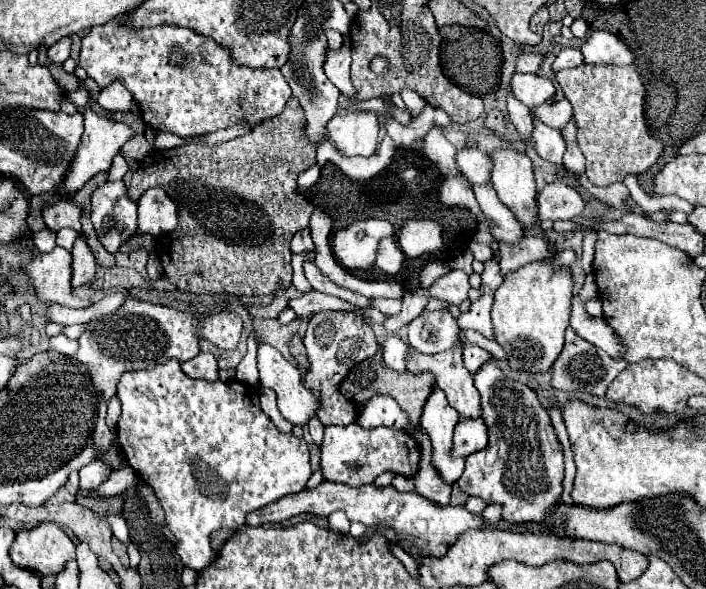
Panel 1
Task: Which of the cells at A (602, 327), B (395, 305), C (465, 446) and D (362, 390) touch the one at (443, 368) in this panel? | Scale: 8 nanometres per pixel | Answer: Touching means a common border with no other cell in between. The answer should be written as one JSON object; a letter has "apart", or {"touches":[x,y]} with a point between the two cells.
{"A":"apart","B":"apart","C":{"touches":[470,418]},"D":{"touches":[424,372]}}

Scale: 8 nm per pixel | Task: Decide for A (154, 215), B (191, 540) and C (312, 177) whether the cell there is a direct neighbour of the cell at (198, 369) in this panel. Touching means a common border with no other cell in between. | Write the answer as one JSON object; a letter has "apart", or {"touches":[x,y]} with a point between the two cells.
{"A":"apart","B":{"touches":[195,378]},"C":"apart"}

